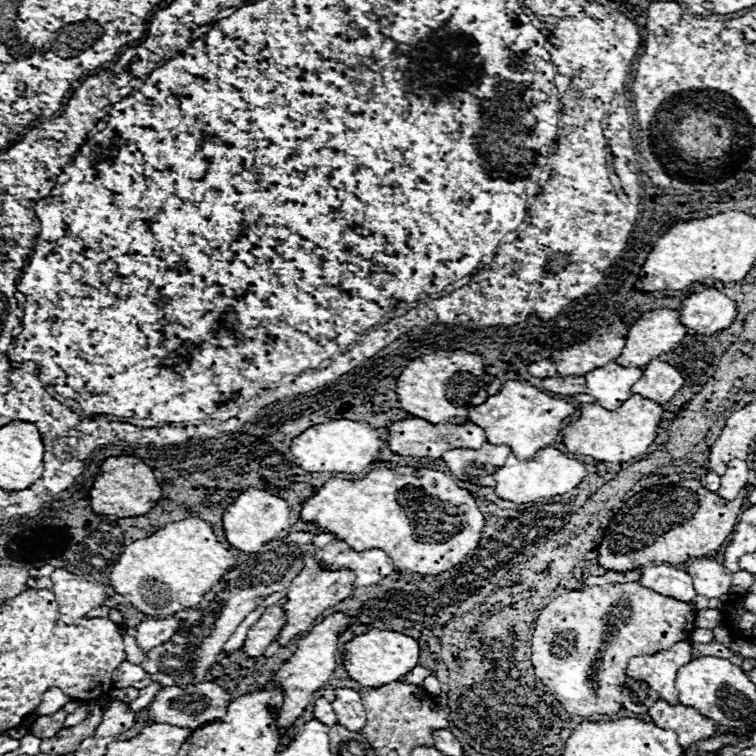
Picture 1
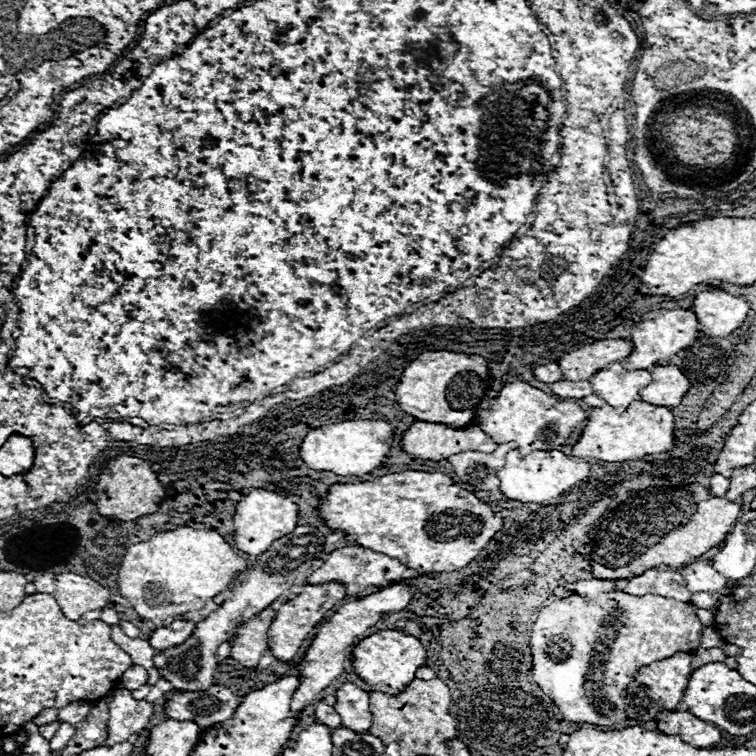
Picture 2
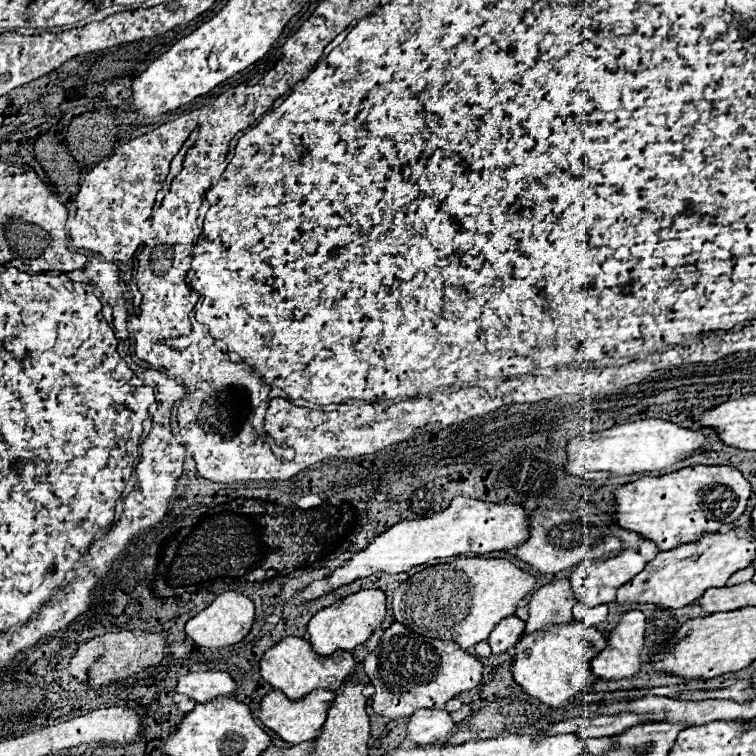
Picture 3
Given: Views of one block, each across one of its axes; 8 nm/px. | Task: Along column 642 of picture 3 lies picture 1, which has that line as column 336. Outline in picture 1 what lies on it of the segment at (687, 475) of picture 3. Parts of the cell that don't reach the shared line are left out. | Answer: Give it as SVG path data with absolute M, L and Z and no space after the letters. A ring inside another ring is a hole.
M398 466L394 470L376 468L362 480L330 478L302 504L300 520L318 524L324 532L334 534L352 550L360 552L364 548L380 548L388 554L396 568L428 576L442 574L460 564L468 552L478 546L478 538L484 528L484 516L468 490L458 488L456 482L444 472L412 466Z

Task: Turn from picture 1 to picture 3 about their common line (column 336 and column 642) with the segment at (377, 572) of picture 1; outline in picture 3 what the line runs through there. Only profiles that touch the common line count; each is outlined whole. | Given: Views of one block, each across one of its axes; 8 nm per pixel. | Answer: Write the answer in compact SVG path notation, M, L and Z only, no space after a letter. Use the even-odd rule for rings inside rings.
M622 550L608 560L584 560L570 576L578 600L586 606L608 604L616 600L620 586L644 570L644 556L636 550Z

